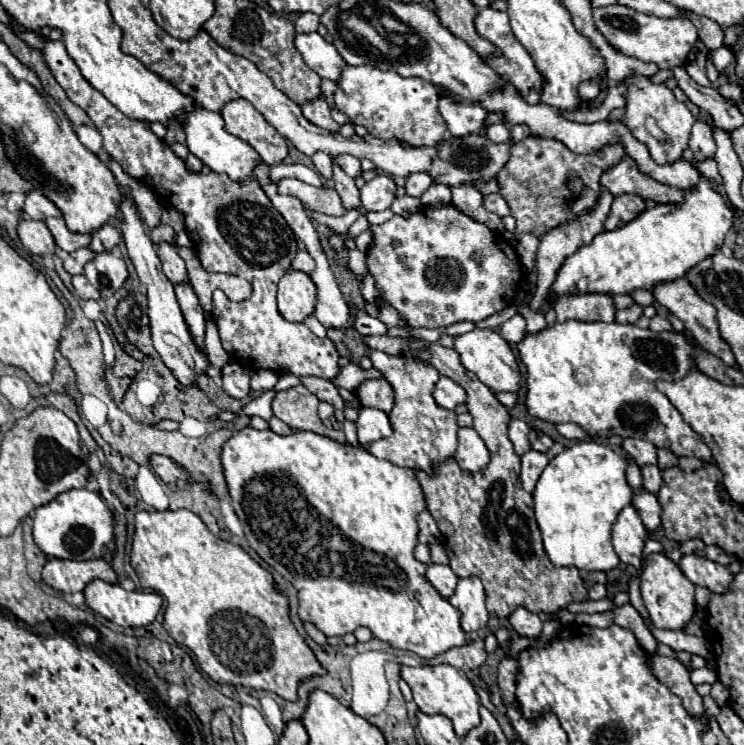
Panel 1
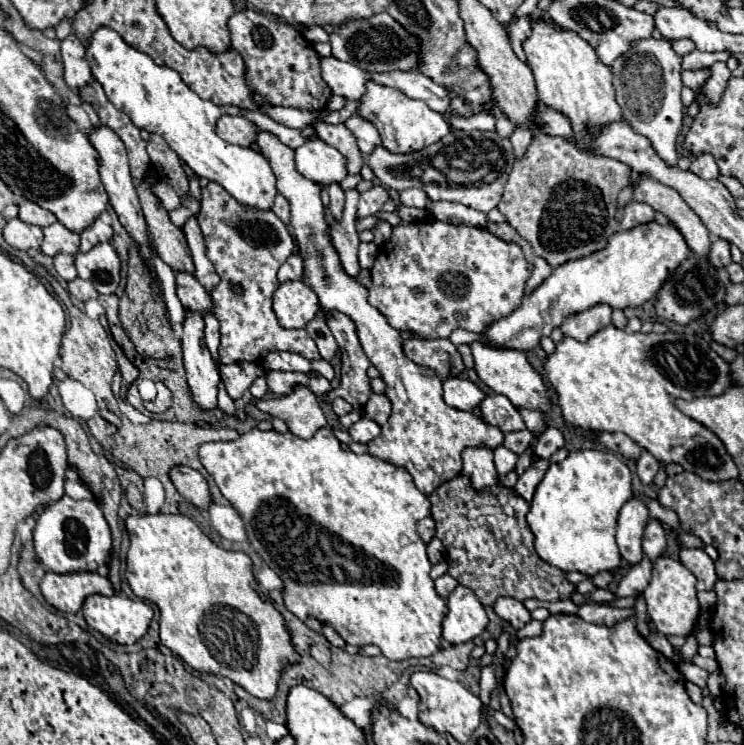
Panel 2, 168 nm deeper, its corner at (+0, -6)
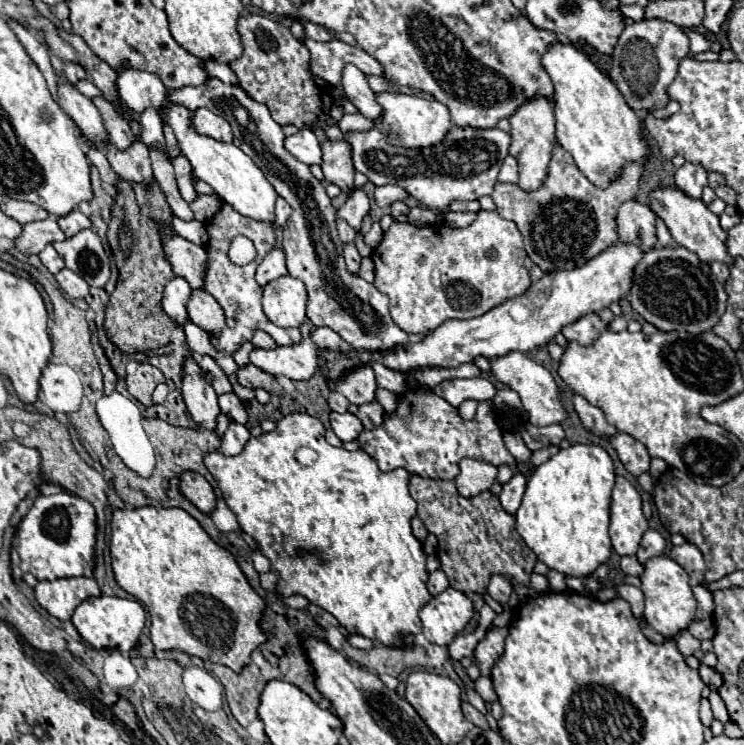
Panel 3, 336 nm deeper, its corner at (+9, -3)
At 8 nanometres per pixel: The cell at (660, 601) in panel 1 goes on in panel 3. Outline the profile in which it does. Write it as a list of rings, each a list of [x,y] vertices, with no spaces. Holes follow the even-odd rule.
[[[669,556],[647,560],[645,572],[641,574],[641,590],[645,594],[645,620],[655,632],[673,638],[677,632],[685,630],[691,624],[697,602],[693,598],[687,572],[675,560],[671,560]]]

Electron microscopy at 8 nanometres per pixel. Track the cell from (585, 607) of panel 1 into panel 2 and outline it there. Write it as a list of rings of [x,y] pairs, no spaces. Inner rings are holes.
[[[530,621],[530,623],[526,623],[526,627],[518,629],[518,631],[514,633],[514,637],[516,637],[516,641],[520,641],[520,639],[524,639],[524,637],[536,637],[536,635],[540,635],[540,633],[542,633],[542,623],[540,623],[540,621]]]

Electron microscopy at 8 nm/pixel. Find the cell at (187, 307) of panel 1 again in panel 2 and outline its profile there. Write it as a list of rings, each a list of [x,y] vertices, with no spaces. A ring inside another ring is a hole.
[[[188,311],[182,333],[182,349],[184,349],[184,369],[188,379],[188,389],[194,403],[210,411],[216,407],[220,373],[210,357],[210,351],[204,343],[204,321],[202,315]]]

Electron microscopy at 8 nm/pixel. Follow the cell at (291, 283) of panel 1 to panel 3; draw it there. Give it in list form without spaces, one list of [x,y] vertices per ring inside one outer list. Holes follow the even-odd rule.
[[[281,276],[263,288],[263,310],[275,326],[301,326],[307,318],[305,304],[305,286],[293,276]]]

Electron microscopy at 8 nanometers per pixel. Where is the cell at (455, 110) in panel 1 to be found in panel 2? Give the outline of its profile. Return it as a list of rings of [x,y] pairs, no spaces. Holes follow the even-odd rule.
[[[368,71],[370,81],[386,87],[394,87],[402,93],[406,93],[410,99],[420,99],[428,103],[430,109],[446,113],[450,109],[450,97],[444,87],[434,83],[432,79],[420,75],[418,71]]]

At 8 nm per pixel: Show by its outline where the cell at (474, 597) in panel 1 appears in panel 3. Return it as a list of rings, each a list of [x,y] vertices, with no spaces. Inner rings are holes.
[[[447,588],[419,610],[423,636],[433,644],[451,644],[473,614],[473,602],[463,592]]]

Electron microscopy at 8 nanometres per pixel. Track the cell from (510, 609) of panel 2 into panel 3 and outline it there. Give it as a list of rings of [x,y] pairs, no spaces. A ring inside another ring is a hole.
[[[493,576],[491,582],[489,582],[487,592],[489,592],[489,596],[491,596],[493,600],[497,600],[499,604],[507,604],[513,588],[511,588],[511,584],[509,584],[509,580],[507,580],[505,576]]]

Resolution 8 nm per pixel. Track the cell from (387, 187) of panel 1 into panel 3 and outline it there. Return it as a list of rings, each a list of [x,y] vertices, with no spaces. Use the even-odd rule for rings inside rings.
[[[357,188],[351,194],[351,198],[337,210],[337,216],[341,216],[349,226],[359,230],[361,220],[363,220],[363,216],[367,212],[369,212],[369,198],[367,198],[367,194],[361,188]]]

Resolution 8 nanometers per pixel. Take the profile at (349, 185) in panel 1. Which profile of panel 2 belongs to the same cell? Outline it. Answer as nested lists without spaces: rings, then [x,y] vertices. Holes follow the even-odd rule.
[[[346,191],[346,205],[344,205],[344,215],[338,223],[334,223],[332,227],[332,237],[334,237],[334,245],[340,253],[342,265],[346,269],[346,273],[350,275],[358,275],[360,273],[360,265],[358,265],[358,231],[354,227],[356,223],[356,205],[358,205],[358,191]]]

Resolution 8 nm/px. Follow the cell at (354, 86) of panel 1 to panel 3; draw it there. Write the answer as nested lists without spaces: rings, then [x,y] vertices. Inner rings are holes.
[[[389,92],[377,94],[377,102],[383,108],[381,118],[377,120],[377,128],[383,132],[385,140],[391,146],[427,148],[427,146],[439,144],[445,138],[445,132],[449,132],[449,128],[453,126],[449,110],[439,102],[429,102],[429,100],[421,100],[421,98],[415,98],[415,96],[389,94]]]

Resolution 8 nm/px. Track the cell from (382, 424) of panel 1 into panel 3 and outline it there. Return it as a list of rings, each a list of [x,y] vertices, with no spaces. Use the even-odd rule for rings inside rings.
[[[333,412],[333,414],[331,414],[331,428],[333,428],[333,432],[335,432],[343,442],[351,442],[351,440],[355,440],[355,438],[361,434],[363,424],[361,424],[361,420],[359,420],[355,414],[351,414],[351,412],[343,412],[343,414]]]

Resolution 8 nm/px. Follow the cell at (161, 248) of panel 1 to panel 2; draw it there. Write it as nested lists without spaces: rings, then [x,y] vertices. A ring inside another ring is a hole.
[[[176,273],[176,285],[178,285],[178,299],[186,309],[196,311],[200,315],[214,313],[214,303],[210,293],[196,281],[194,275]]]

